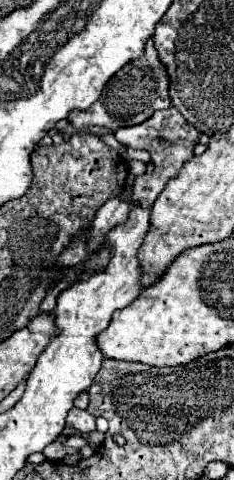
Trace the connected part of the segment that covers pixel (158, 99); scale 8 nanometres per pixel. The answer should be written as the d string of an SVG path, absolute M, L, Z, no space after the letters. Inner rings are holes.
M149 41L145 47L143 63L147 65L147 69L139 69L139 59L137 59L137 61L131 61L127 67L123 67L119 73L115 73L115 77L111 77L111 81L103 89L103 95L91 109L75 111L69 115L71 125L77 129L81 129L83 125L97 125L97 127L107 127L109 131L115 131L123 125L137 125L149 119L157 109L167 109L171 105L171 99L167 93L169 79L167 79L165 67L157 57L153 41Z

